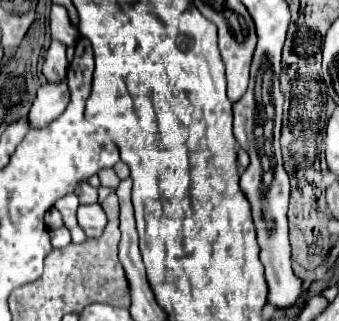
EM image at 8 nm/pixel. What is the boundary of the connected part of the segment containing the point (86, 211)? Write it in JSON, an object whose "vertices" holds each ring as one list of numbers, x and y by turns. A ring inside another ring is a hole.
{"vertices":[[99,203,79,205,77,221,79,221,79,227,87,233,87,237,101,237,107,225,107,215]]}

